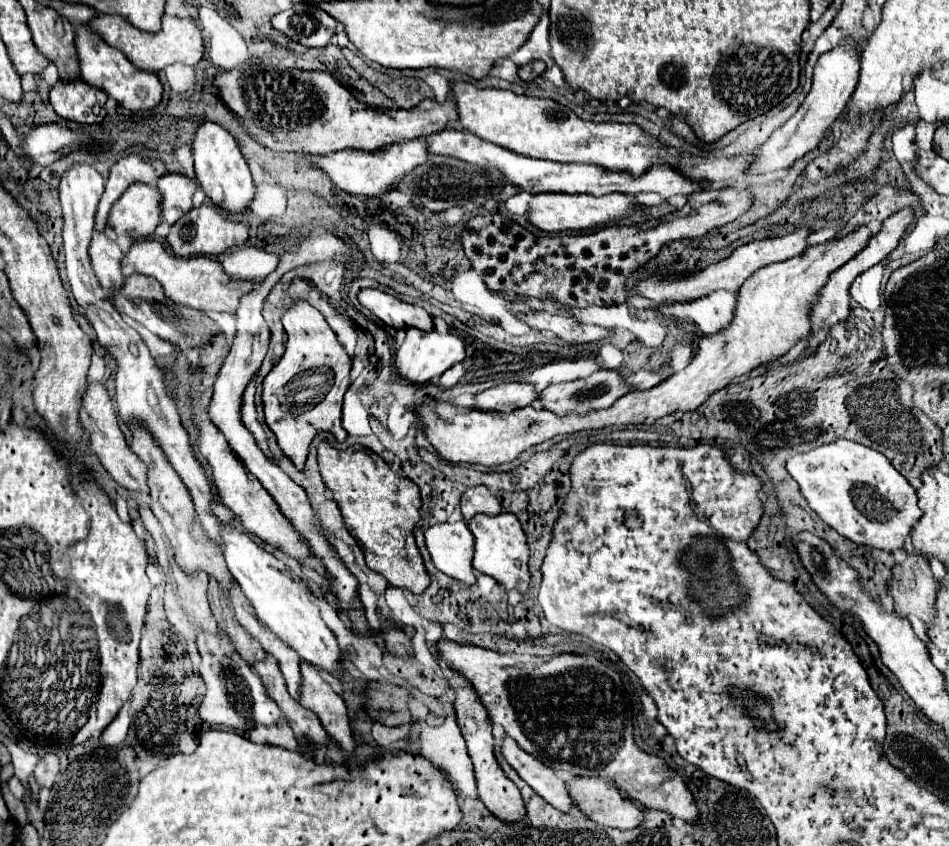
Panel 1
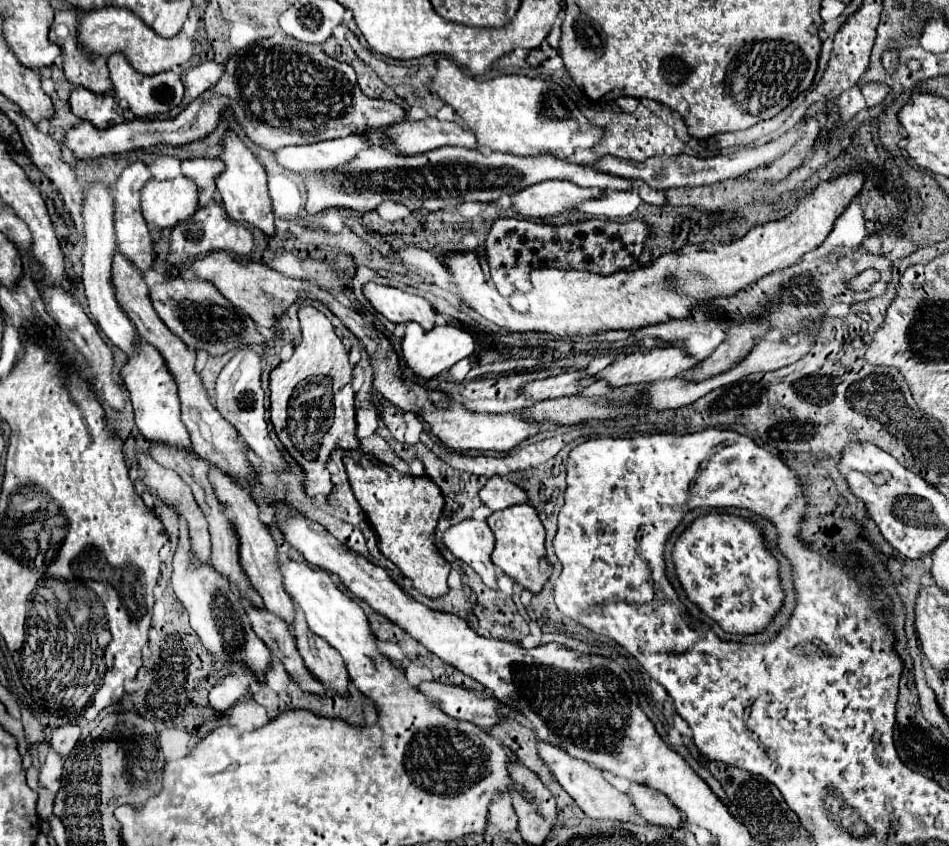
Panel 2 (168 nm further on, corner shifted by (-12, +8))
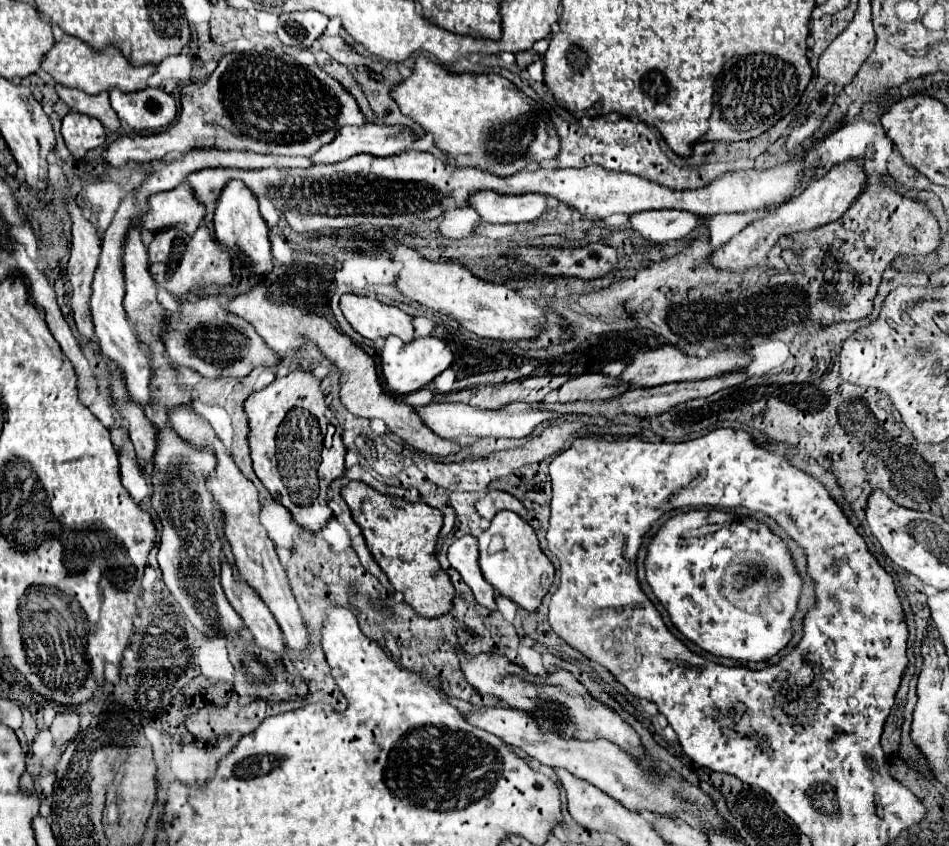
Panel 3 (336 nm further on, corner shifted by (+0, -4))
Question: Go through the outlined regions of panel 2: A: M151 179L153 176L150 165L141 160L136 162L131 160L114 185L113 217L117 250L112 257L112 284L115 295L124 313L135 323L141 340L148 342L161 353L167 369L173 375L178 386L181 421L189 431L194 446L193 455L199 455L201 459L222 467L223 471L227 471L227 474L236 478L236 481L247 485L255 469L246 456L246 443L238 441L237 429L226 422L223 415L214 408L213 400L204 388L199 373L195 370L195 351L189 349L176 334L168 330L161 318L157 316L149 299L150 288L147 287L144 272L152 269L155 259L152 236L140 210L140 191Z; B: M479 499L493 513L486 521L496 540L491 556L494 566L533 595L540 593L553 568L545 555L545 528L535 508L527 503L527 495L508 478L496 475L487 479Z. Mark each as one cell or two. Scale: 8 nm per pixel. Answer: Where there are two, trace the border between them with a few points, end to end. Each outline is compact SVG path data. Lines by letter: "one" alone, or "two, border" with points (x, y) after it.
A: two, border (117, 251), (120, 251), (143, 273)
B: two, border (526, 503), (517, 503), (492, 512)

